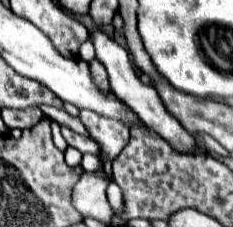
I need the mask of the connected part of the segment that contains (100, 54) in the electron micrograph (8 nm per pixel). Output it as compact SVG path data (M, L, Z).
M96 28L96 30L90 34L90 40L92 40L94 50L96 50L96 60L106 68L108 82L110 82L110 90L112 90L128 108L132 108L132 110L136 112L136 116L138 116L150 130L154 130L158 136L162 136L174 150L178 150L178 152L188 152L190 148L194 148L194 138L192 138L192 134L188 134L188 132L182 128L182 124L180 124L170 112L166 112L166 106L164 106L164 102L158 98L156 88L144 84L144 82L138 78L138 74L136 74L136 70L134 70L134 66L132 66L132 60L130 60L128 50L122 48L122 46L118 46L118 44L116 44L108 34L104 34L100 28Z

